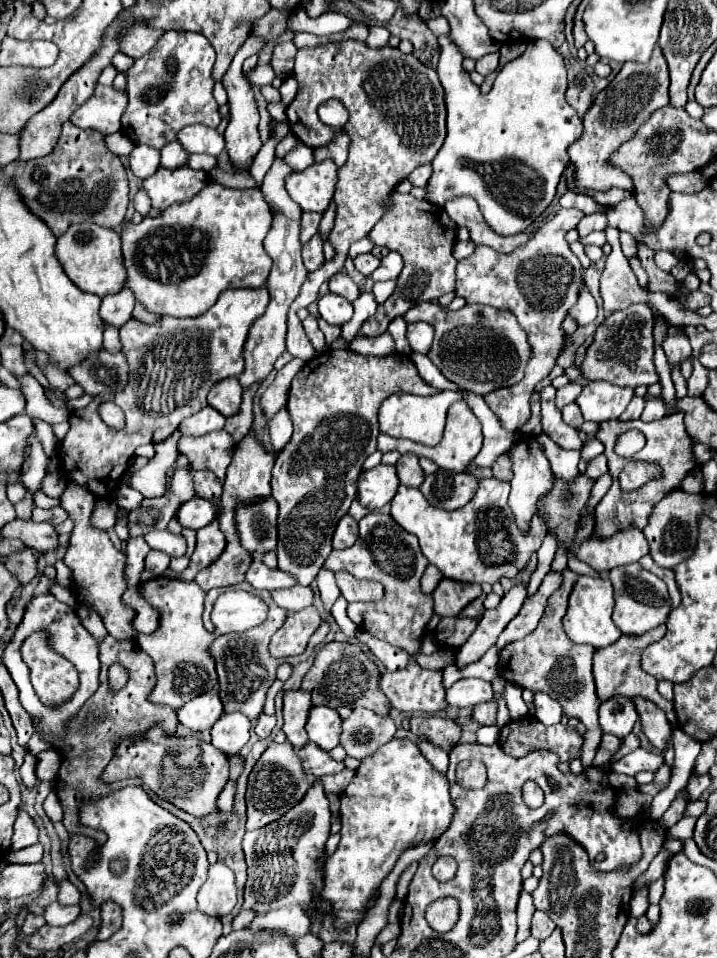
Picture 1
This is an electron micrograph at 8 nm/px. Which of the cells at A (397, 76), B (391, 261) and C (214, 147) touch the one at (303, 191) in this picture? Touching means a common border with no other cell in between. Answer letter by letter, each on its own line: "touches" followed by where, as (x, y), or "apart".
A: touches (336, 184)
B: apart
C: apart

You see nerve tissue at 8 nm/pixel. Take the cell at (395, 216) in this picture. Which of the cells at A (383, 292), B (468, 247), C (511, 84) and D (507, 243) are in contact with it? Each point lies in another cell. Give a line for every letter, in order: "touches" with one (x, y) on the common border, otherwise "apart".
A: touches (389, 295)
B: touches (453, 253)
C: touches (433, 203)
D: touches (450, 217)

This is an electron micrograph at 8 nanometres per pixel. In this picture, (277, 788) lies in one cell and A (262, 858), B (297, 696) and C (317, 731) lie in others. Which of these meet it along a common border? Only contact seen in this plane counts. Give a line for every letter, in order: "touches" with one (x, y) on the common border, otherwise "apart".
A: touches (285, 811)
B: touches (291, 744)
C: apart

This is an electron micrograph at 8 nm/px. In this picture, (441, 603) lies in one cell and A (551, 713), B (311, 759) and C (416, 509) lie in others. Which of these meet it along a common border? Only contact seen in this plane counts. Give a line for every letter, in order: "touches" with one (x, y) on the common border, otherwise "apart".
A: apart
B: apart
C: touches (460, 581)

